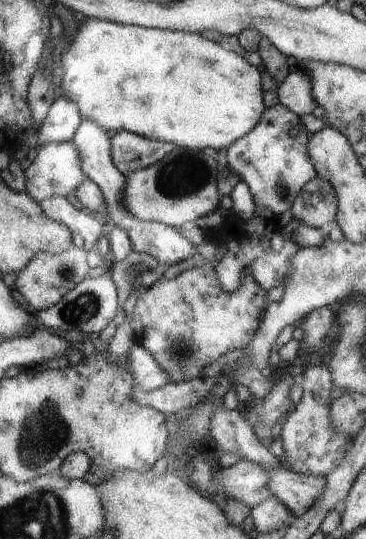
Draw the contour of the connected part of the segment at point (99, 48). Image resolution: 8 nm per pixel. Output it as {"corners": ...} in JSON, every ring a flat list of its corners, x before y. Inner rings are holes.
{"corners":[[86,18,81,23,80,29,76,31,70,47,62,53,62,57,59,57,59,64,61,65,61,77,58,83,62,81,63,94,71,97,76,102,82,118,91,119,110,133,124,130,159,142,168,141,168,143,174,143,174,146,181,147,182,149,198,150,202,149,202,147,226,149,234,139,242,137,242,135,248,133,256,125,256,121,261,118,261,113,265,108,262,105,262,89,260,89,258,69,252,67,252,65,248,65,245,57,240,57,240,55,236,55,232,51,224,51,224,49,220,49,218,43,202,39,200,34,194,32,184,33,182,30,167,30,164,28,146,29,144,26,134,24,128,25,108,20]]}

